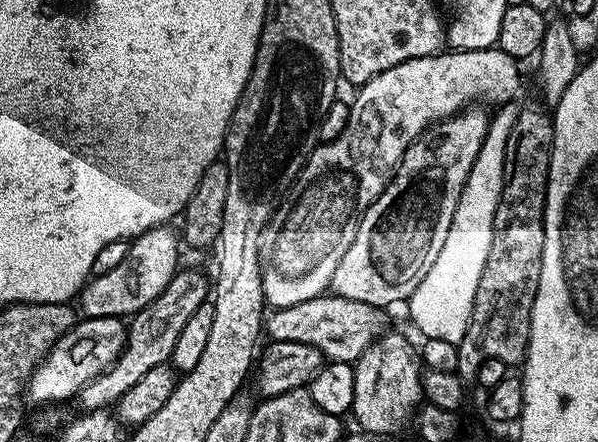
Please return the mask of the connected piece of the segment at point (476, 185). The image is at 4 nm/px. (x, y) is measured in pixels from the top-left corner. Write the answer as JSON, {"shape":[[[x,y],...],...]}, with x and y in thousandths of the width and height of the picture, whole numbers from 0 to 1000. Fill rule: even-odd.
{"shape":[[[816,301],[764,455],[764,473],[751,509],[751,536],[744,536],[744,554],[737,554],[737,572],[731,572],[731,590],[724,590],[724,609],[711,618],[711,636],[704,636],[687,665],[687,722],[701,738],[707,762],[763,781],[771,762],[778,762],[798,636],[804,636],[804,609],[811,609],[811,581],[818,581],[818,545],[824,545],[824,491],[834,441],[841,434],[841,357],[846,344],[848,305]]]}

